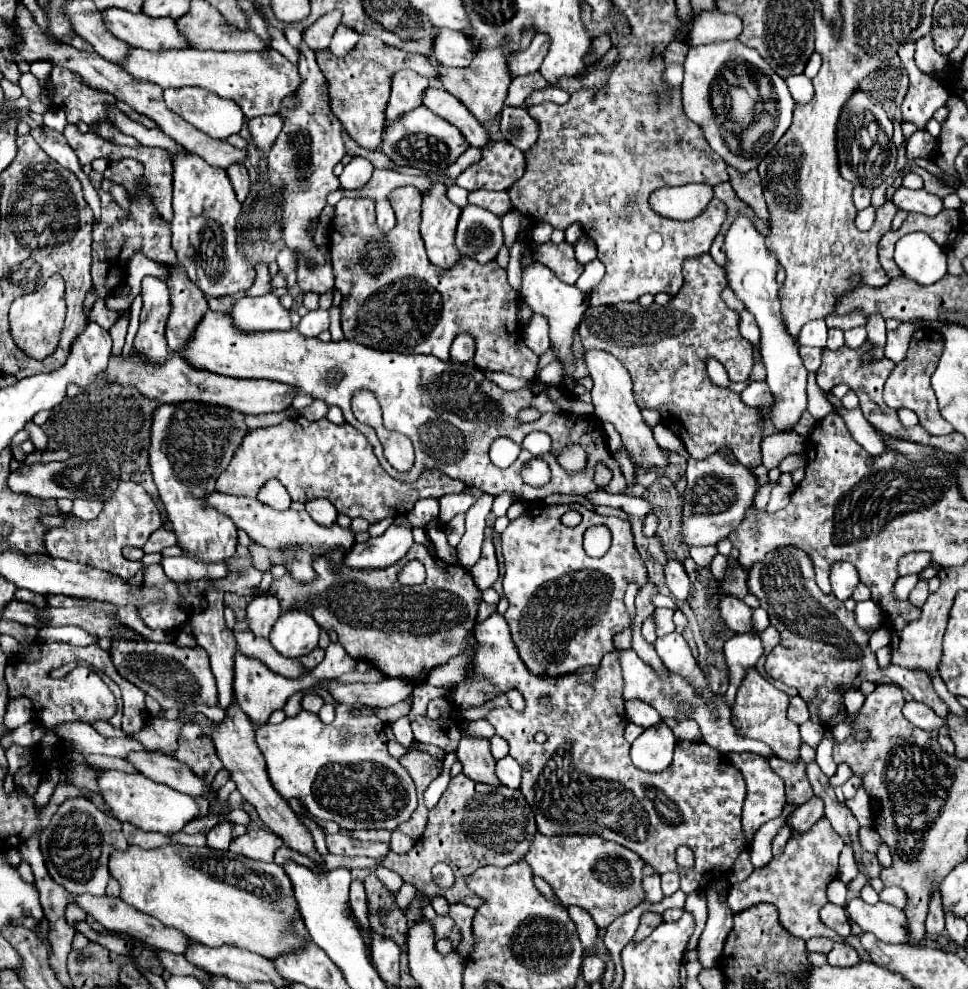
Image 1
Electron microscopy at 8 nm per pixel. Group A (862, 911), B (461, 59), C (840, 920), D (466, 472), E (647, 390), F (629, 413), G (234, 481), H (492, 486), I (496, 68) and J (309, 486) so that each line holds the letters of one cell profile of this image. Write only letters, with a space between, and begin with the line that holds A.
A
B
C
D H
E
F
G J
I

